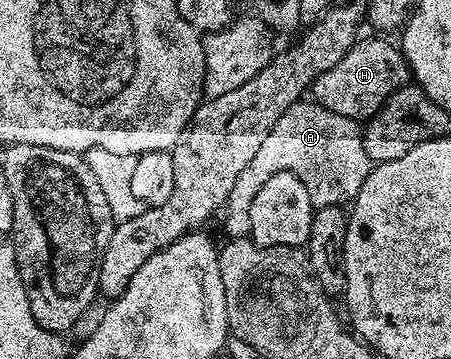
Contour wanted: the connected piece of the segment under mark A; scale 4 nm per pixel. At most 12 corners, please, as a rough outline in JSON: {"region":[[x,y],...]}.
{"region":[[294,101],[240,171],[226,235],[280,171],[315,208],[353,202],[374,166],[359,122]]}

